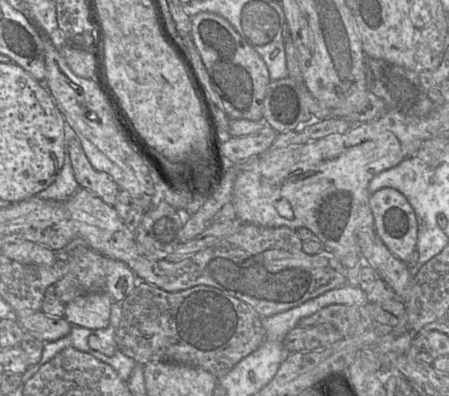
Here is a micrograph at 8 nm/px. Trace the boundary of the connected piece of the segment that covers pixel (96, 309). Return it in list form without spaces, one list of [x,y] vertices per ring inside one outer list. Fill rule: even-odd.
[[[107,291],[83,295],[66,304],[64,318],[73,326],[106,328],[110,324],[112,302]]]

